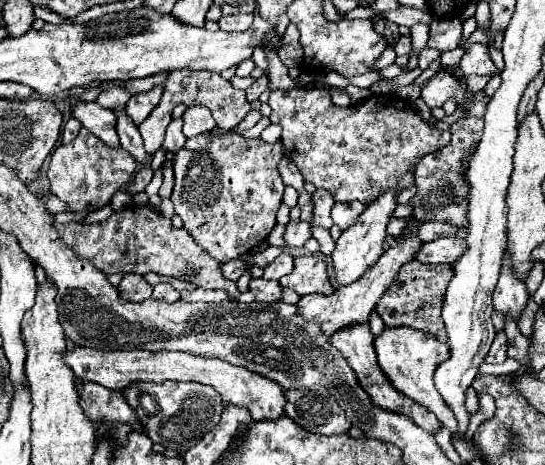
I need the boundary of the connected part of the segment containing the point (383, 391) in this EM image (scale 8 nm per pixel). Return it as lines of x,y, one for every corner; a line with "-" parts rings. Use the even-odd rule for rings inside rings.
360,324
358,328
348,328
348,332
336,332
332,336
332,346
336,350
342,352
342,356
348,360
350,368
354,370
356,374
356,380
358,384
364,388
364,392
372,398
374,406
382,408
382,410
390,410
390,412
398,412
398,414
404,414
404,416
410,416
414,420
414,424
418,424
420,428
424,428
426,432
430,434
436,434
438,430
442,430
442,424
438,422
438,418
428,412
426,408
414,404
414,400
410,400
408,396
400,396
400,392
394,392
394,386
388,384
386,380
386,374
380,370
378,362
376,362
376,352
374,352
374,334
370,332
370,326
368,324

